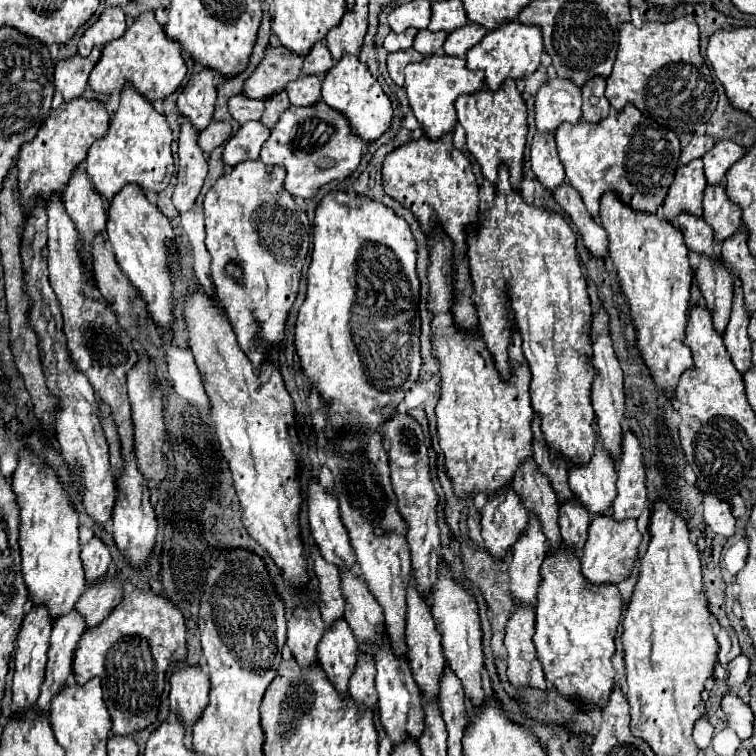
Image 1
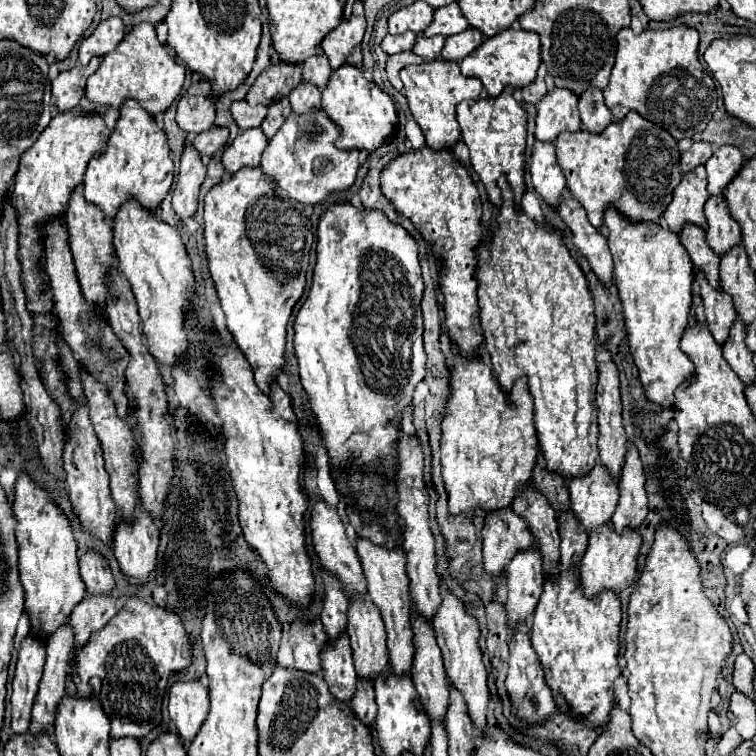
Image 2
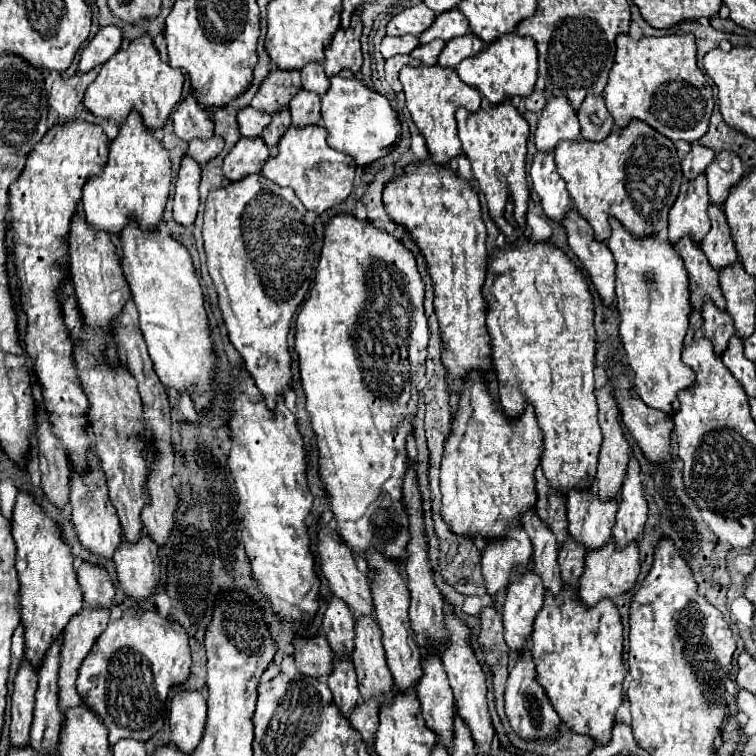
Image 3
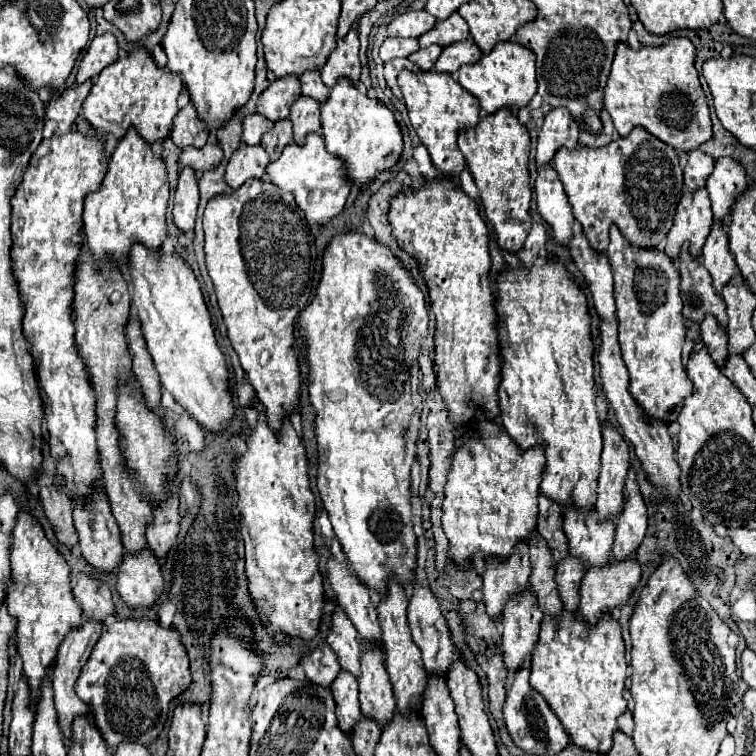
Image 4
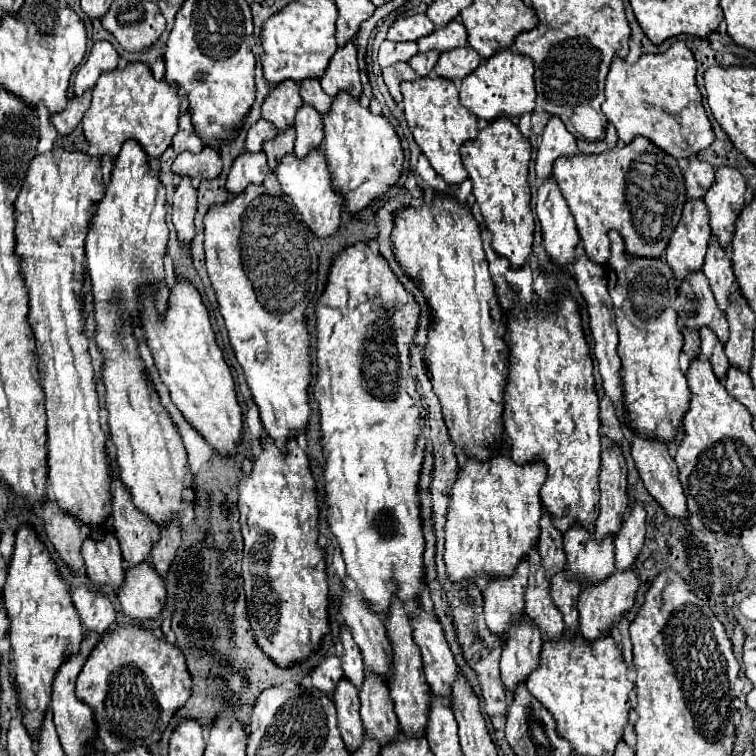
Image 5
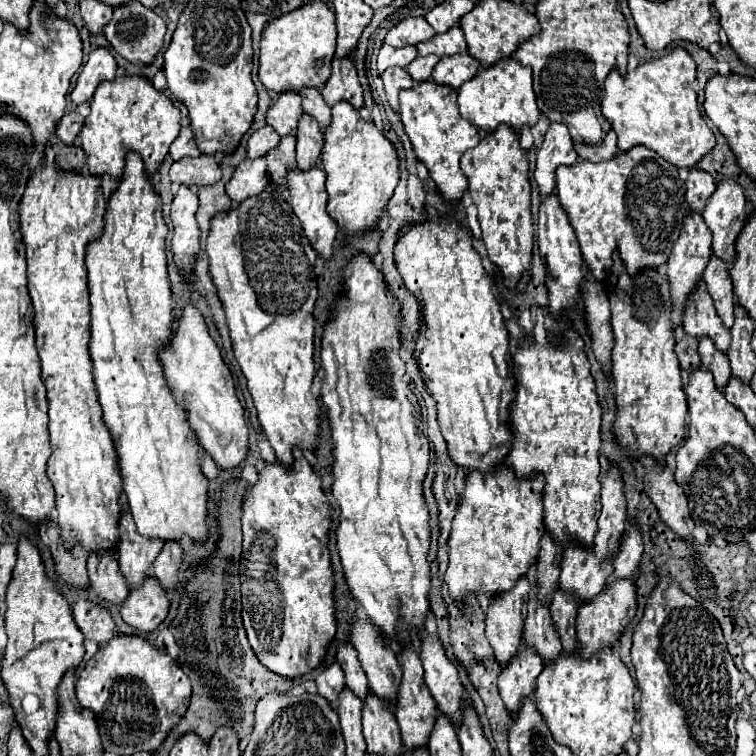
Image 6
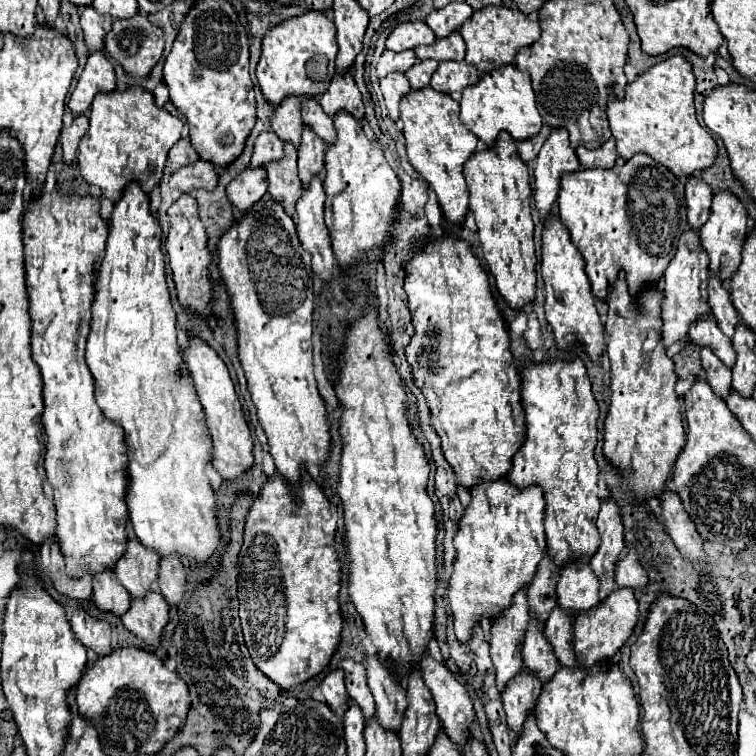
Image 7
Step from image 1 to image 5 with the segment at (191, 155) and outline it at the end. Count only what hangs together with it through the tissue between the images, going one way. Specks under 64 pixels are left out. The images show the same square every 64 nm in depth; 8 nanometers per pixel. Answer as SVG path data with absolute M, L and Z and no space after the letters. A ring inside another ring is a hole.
M182 176L180 186L172 198L172 224L176 228L176 236L180 244L190 244L194 230L194 214L196 214L196 190L188 176Z

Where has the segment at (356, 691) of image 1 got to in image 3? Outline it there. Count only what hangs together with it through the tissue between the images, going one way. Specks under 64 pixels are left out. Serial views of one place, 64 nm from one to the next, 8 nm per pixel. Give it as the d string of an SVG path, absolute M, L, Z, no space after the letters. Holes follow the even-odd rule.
M364 702L354 708L350 714L350 722L354 724L354 730L362 734L362 740L368 750L372 750L374 744L374 732L378 730L378 704L376 702Z

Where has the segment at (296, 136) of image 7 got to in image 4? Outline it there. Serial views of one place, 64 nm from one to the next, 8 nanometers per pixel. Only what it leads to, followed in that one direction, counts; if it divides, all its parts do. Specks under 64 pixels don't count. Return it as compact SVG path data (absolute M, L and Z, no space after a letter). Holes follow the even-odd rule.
M286 76L274 80L264 94L258 98L258 114L266 116L272 122L286 120L290 116L290 104L300 96L300 80L296 76Z

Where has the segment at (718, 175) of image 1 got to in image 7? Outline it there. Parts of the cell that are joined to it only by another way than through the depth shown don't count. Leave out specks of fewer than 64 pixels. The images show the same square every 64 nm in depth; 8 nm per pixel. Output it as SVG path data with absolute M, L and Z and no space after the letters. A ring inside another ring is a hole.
M718 192L712 200L712 214L700 230L700 240L710 258L710 264L708 264L710 274L720 278L720 282L724 286L730 282L732 274L738 270L741 264L742 244L746 238L746 230L748 230L748 214L746 214L744 206L740 204L740 200L728 192Z

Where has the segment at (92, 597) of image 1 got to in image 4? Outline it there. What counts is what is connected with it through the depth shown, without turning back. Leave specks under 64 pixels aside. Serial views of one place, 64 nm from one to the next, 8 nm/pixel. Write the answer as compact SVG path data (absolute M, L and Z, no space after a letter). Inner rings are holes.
M84 618L82 626L78 630L72 630L60 646L58 660L56 660L56 666L52 670L52 688L54 688L54 708L58 712L58 724L60 724L64 740L72 740L72 722L78 716L88 716L90 714L90 708L86 708L86 704L82 700L78 700L78 696L74 692L74 684L76 684L76 678L78 678L82 666L86 664L94 644L98 642L102 630L104 630L104 626L100 622L90 622L90 620Z

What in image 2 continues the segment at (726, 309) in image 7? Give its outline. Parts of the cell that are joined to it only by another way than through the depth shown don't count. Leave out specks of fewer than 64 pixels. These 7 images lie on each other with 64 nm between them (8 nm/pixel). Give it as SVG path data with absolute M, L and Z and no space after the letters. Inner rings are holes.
M710 196L706 202L706 242L710 244L710 250L716 256L724 256L732 246L740 242L740 226L736 220L732 220L726 200L722 196Z

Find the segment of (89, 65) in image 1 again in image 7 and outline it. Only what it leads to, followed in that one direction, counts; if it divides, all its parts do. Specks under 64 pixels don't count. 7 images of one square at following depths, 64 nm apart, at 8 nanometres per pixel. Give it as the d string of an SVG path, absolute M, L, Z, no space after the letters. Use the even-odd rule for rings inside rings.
M78 116L72 120L70 126L64 126L62 128L62 134L60 134L60 142L62 142L62 158L64 158L64 164L74 164L76 162L76 152L78 152L78 144L82 140L82 136L86 134L86 128L88 128L88 118L86 116Z

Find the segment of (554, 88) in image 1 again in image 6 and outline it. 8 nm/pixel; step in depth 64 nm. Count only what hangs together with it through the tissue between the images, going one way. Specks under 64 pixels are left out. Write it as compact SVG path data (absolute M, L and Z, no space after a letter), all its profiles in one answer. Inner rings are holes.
M550 124L542 146L536 156L534 180L540 188L540 196L546 198L556 192L556 168L572 166L578 162L578 154L574 150L570 132L562 124Z

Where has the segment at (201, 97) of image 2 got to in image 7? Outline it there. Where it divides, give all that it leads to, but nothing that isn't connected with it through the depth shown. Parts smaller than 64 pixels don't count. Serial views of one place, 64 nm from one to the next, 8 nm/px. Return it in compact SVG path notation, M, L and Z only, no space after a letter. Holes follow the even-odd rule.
M182 138L182 140L176 142L176 146L168 152L168 162L170 162L174 168L192 164L192 162L196 162L196 160L198 160L198 154L196 154L196 150L192 148L190 138Z

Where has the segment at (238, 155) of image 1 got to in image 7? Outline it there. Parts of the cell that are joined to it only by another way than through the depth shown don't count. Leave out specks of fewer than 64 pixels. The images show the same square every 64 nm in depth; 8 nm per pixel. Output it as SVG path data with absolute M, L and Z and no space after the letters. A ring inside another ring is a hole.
M246 168L236 180L226 186L228 200L240 214L246 214L258 200L268 194L266 170L264 168Z

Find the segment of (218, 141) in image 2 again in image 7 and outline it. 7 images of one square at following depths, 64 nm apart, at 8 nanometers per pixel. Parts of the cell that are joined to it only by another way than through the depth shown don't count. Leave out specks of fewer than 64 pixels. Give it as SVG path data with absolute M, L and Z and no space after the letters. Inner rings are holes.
M198 160L194 164L178 168L170 176L170 188L180 190L182 194L190 194L192 190L204 188L204 190L214 190L218 184L218 176L212 164Z

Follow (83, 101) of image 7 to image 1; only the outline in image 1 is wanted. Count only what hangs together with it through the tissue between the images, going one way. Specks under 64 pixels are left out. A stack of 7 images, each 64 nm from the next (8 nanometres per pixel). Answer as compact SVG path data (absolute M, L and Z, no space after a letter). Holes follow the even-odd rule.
M108 8L108 10L104 10L102 16L84 32L82 40L78 42L80 56L86 58L94 46L102 48L108 42L112 42L118 36L122 36L122 32L126 32L124 12L120 8Z

